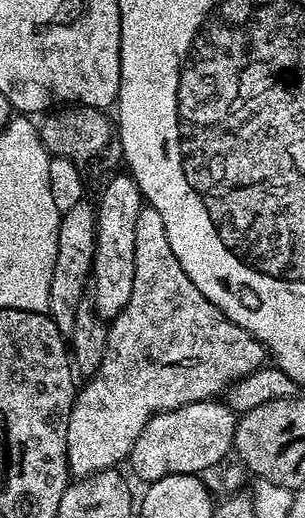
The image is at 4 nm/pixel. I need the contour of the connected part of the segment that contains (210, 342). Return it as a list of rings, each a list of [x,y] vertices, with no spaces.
[[[148,204],[143,205],[140,216],[136,219],[136,276],[132,280],[132,296],[128,296],[128,304],[124,304],[121,312],[109,323],[106,339],[108,340],[108,348],[104,352],[104,360],[98,371],[85,383],[86,387],[83,390],[81,387],[77,391],[74,407],[68,416],[68,452],[66,455],[68,456],[70,473],[75,479],[86,478],[101,470],[113,470],[121,467],[121,462],[123,465],[129,459],[132,444],[136,444],[136,436],[140,436],[140,432],[144,432],[144,424],[148,424],[148,420],[153,414],[175,410],[184,404],[217,399],[241,378],[261,369],[268,358],[268,351],[261,342],[256,341],[248,332],[244,332],[244,328],[240,328],[240,324],[232,324],[232,320],[228,320],[228,316],[224,316],[224,312],[220,312],[220,308],[216,308],[216,304],[212,304],[212,300],[208,300],[208,296],[204,296],[204,292],[200,292],[200,288],[196,288],[196,284],[192,284],[192,280],[188,280],[188,272],[184,272],[184,268],[180,268],[180,260],[176,260],[176,252],[172,252],[172,244],[168,244],[164,216],[160,216],[160,212],[156,212],[156,208],[152,208]]]

